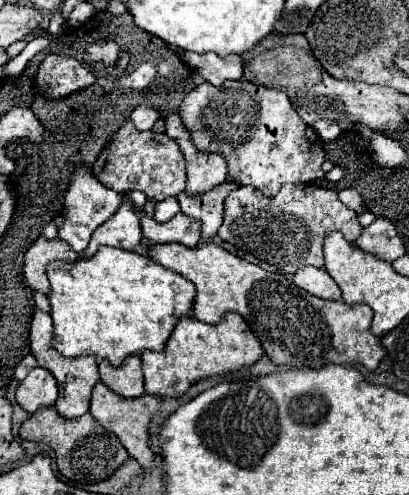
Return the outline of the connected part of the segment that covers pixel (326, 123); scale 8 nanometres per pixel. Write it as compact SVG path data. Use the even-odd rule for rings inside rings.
M318 120L318 122L312 124L312 128L324 142L330 142L330 140L334 140L340 134L338 124L332 122L332 120Z

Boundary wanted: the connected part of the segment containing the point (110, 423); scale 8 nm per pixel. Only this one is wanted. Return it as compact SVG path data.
M98 382L92 390L92 400L90 400L90 414L106 428L112 430L122 446L128 450L132 458L136 458L144 468L150 468L154 464L154 454L148 446L148 424L150 418L160 410L160 398L154 394L142 394L138 398L122 398L114 394L108 386Z

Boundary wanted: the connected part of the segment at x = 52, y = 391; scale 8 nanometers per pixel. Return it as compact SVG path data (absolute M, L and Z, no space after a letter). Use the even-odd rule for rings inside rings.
M34 368L16 388L16 402L26 412L36 412L40 406L52 406L58 398L58 384L44 368Z

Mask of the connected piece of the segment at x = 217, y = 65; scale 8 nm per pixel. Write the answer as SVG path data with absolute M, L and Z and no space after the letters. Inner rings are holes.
M188 52L184 56L184 60L214 86L220 86L226 80L240 80L242 78L242 58L238 54L230 54L226 58L220 58L214 52L206 52L206 54Z

